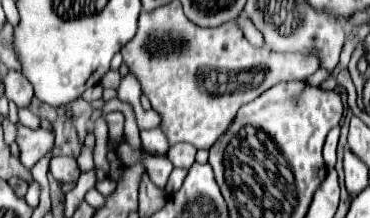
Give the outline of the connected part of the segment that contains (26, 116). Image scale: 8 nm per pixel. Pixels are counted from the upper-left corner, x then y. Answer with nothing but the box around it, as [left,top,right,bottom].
[19,109,41,129]

